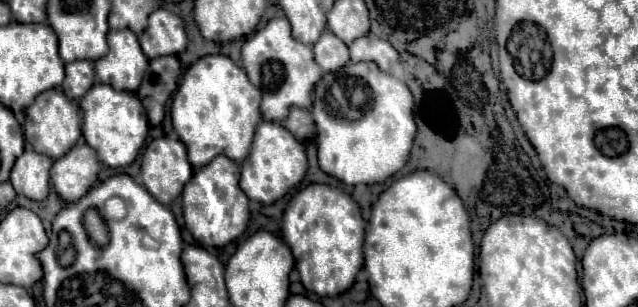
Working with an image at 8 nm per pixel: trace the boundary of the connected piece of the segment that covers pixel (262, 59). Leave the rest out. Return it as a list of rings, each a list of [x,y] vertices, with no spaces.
[[[273,18],[263,30],[247,38],[241,48],[241,58],[249,80],[263,92],[261,114],[267,120],[285,120],[289,106],[311,108],[311,92],[317,80],[323,76],[323,70],[317,68],[311,46],[293,40],[291,24],[287,18]]]

